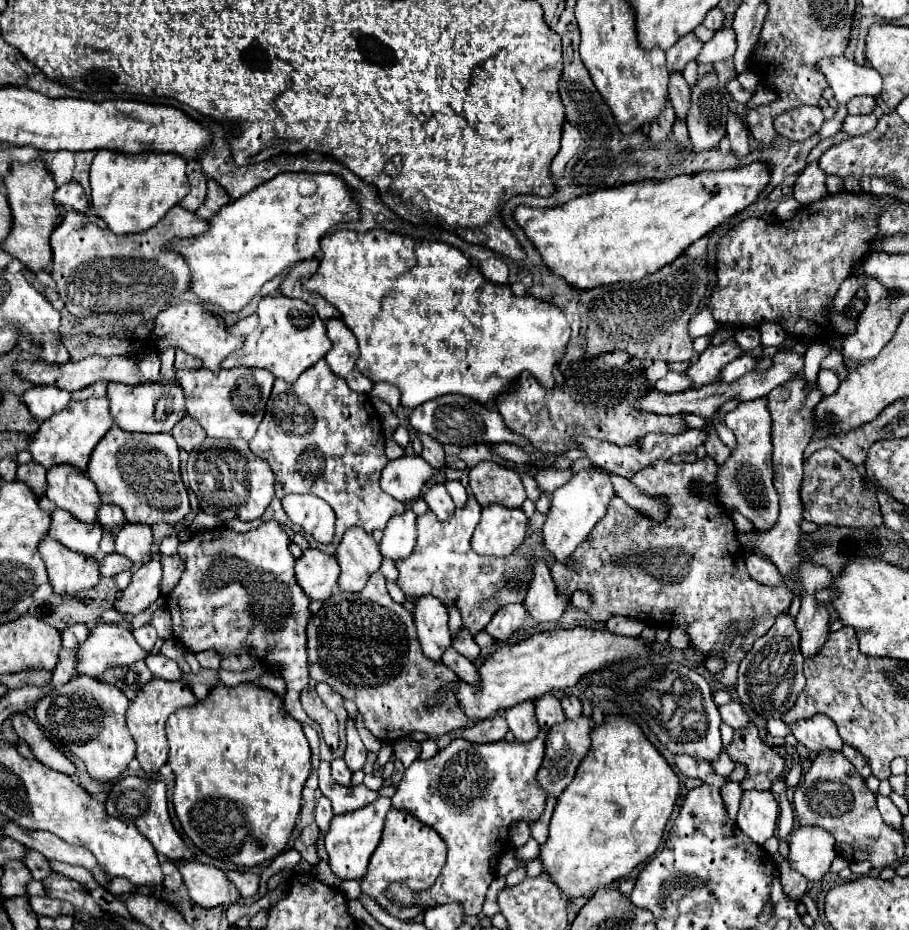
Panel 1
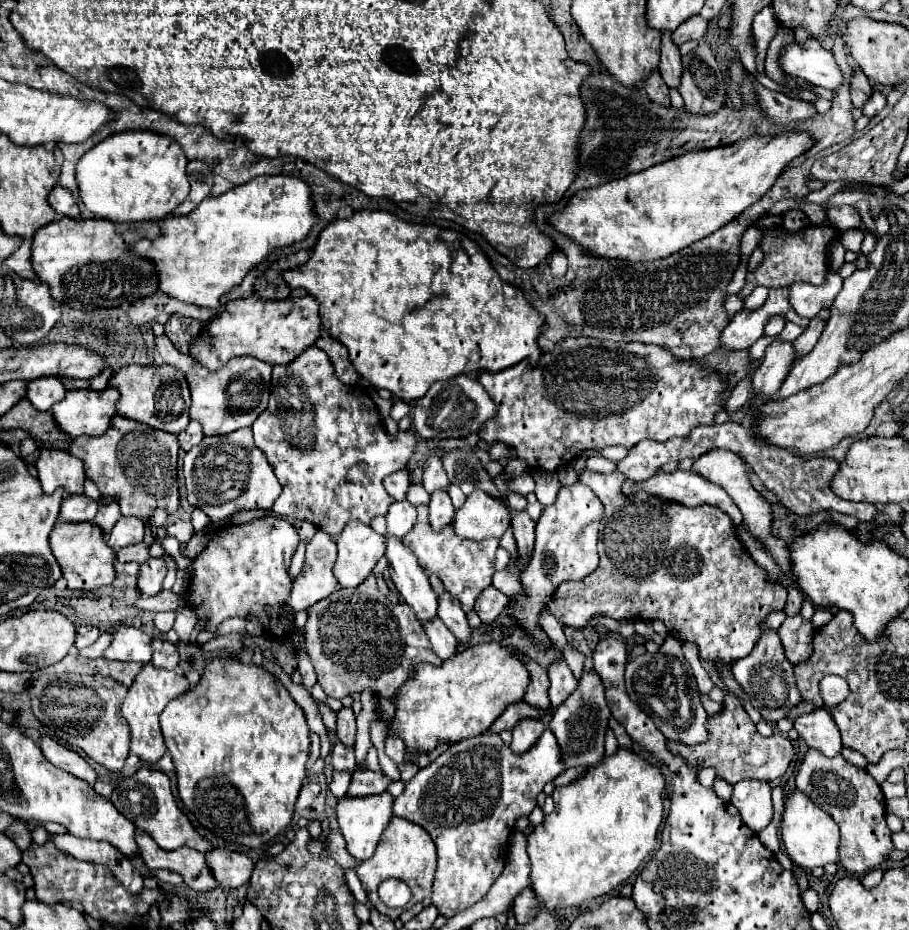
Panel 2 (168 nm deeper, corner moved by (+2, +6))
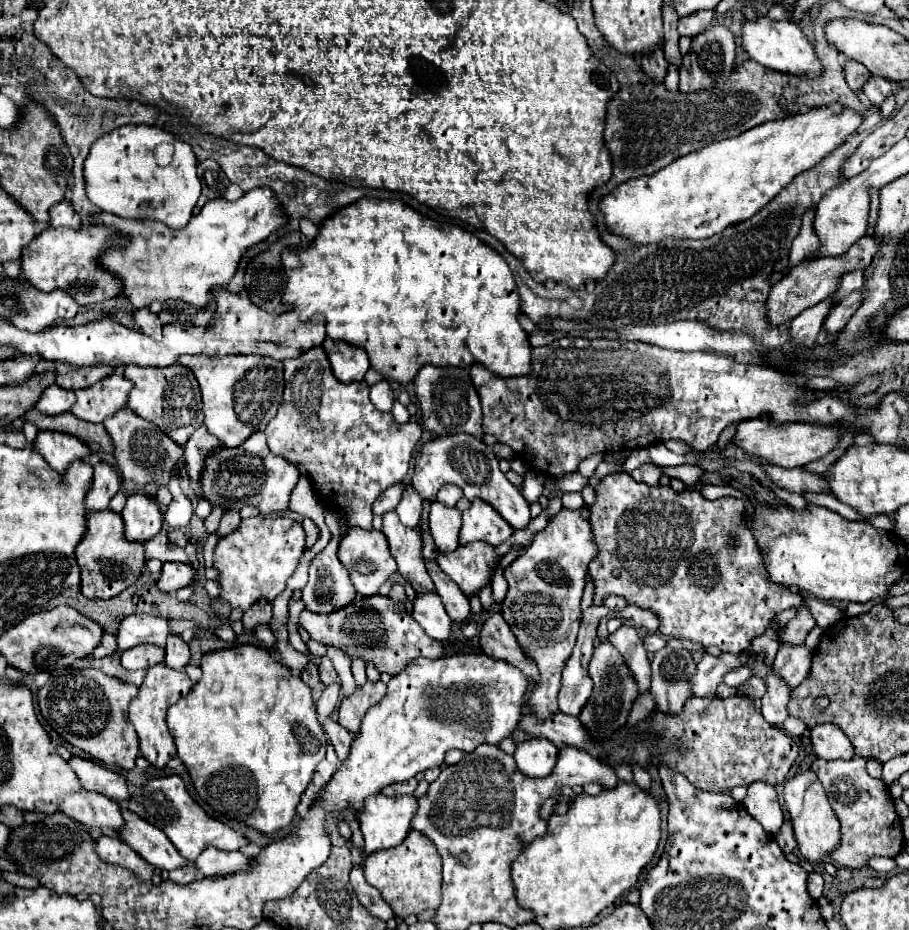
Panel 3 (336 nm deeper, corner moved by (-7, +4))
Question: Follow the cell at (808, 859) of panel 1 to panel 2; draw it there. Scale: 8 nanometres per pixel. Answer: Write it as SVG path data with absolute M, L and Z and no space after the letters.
M797 788L787 792L783 802L785 802L785 814L781 822L781 838L789 858L801 868L815 868L815 866L825 866L829 862L837 862L839 826L835 824L835 820L819 806L815 806L815 802L807 800L807 796L803 796L803 792Z

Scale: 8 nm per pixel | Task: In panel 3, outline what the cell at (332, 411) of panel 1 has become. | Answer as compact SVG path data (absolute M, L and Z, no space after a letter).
M316 346L298 356L296 360L284 362L284 400L276 412L276 416L268 422L264 434L268 438L268 448L276 454L288 460L294 466L302 466L306 470L306 476L310 478L314 490L320 494L324 502L332 500L332 506L338 508L340 514L344 514L348 526L358 526L364 530L372 528L372 504L378 500L378 496L392 486L394 482L404 480L410 458L420 442L422 428L416 422L398 424L394 422L392 414L376 410L376 406L368 398L368 384L356 382L356 384L340 384L332 376L332 368L328 364L328 356L324 348Z

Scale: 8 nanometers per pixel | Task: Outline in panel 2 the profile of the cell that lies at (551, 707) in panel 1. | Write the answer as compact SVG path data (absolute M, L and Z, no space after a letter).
M517 652L517 654L519 654L519 660L523 660L525 666L527 666L527 670L531 672L531 682L527 686L527 692L525 692L525 702L529 702L531 706L537 706L541 710L547 710L551 706L549 698L547 698L547 686L549 686L547 670L541 668L527 654L523 654L523 652Z

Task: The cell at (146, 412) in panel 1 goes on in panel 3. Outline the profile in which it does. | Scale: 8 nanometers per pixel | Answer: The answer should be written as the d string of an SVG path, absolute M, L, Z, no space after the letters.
M130 364L128 368L124 368L124 376L134 384L128 398L128 408L140 418L164 428L164 432L168 432L168 436L172 436L176 444L184 446L194 430L202 426L204 414L200 408L200 388L190 368L180 364L166 368L142 368Z

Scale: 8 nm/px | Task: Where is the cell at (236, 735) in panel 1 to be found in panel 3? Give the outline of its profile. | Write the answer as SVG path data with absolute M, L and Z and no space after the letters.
M248 644L210 652L210 654L206 654L202 658L200 668L202 668L202 678L198 680L198 684L192 688L192 692L184 700L178 700L176 704L172 704L168 708L168 716L166 716L170 734L172 734L172 738L176 742L176 748L178 748L178 758L188 768L188 774L192 778L192 784L194 784L198 796L210 808L216 808L218 812L222 812L224 820L234 822L234 824L244 824L244 826L254 828L254 830L258 830L262 834L274 834L274 832L286 828L292 822L292 818L296 816L296 806L300 804L300 796L308 788L316 764L320 760L324 760L324 754L326 754L326 736L324 736L324 730L320 728L318 718L316 718L316 706L312 702L312 690L302 682L302 678L298 674L294 674L290 668L282 666L280 662L276 662L266 648L248 646Z

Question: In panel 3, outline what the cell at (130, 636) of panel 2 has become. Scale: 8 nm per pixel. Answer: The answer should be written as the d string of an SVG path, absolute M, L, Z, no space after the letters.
M140 644L122 652L122 666L126 670L148 670L164 662L164 648L156 644Z

